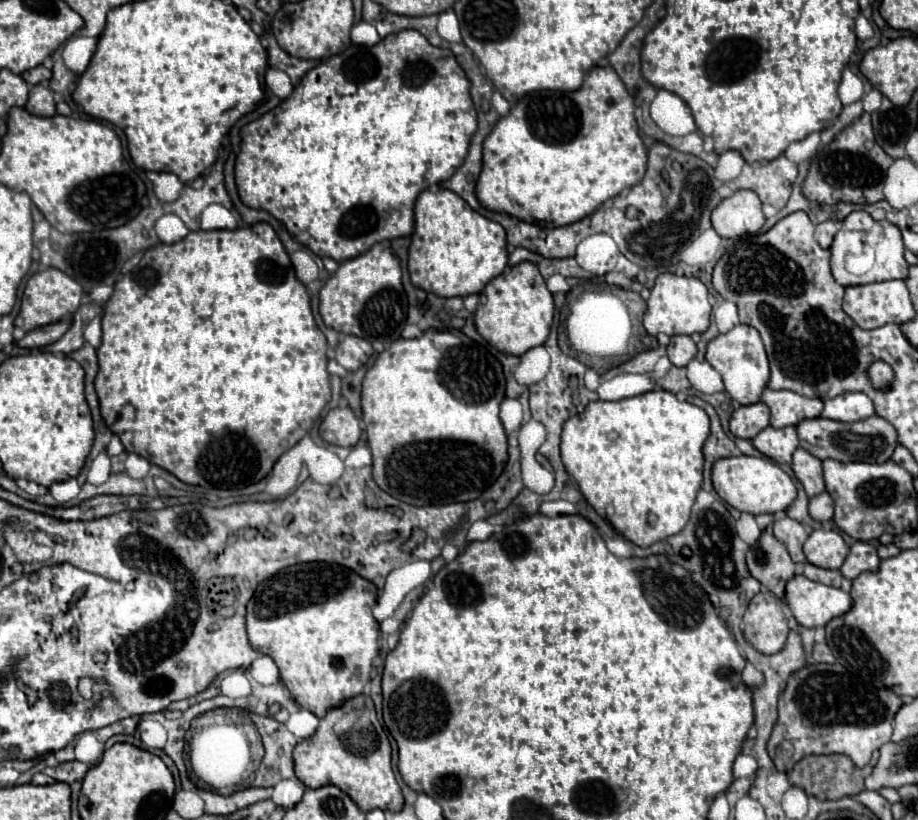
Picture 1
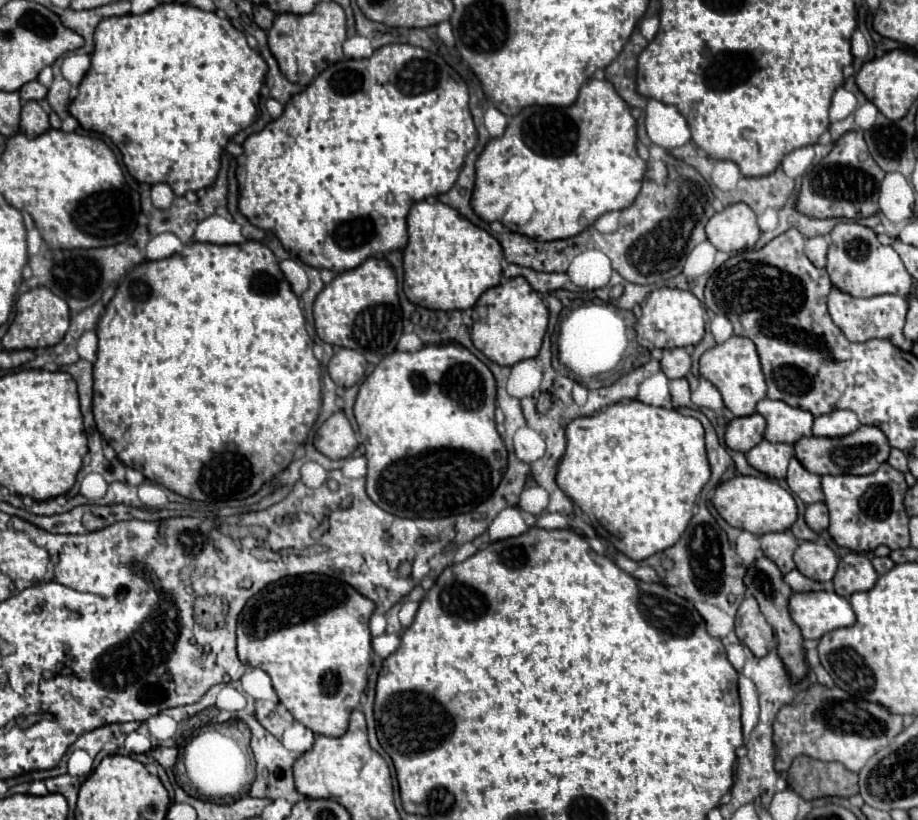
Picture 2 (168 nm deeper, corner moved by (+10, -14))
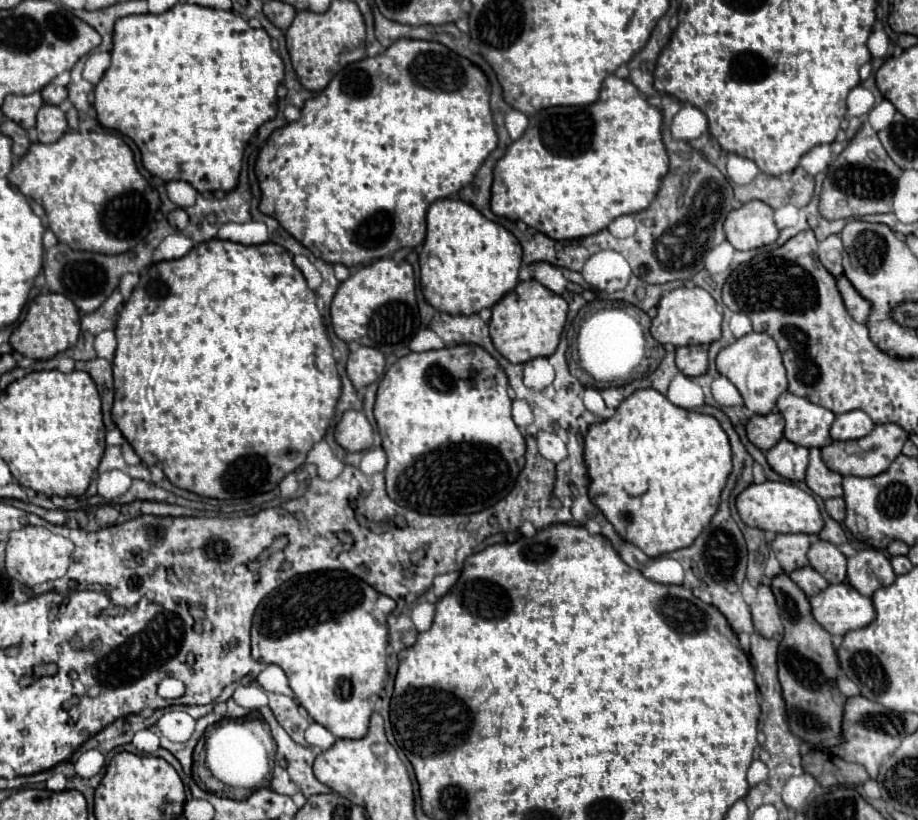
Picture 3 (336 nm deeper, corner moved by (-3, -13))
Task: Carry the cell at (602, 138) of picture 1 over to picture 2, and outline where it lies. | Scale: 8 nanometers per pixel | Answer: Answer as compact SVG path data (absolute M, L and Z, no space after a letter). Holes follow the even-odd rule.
M590 78L572 106L528 106L510 118L502 138L492 138L486 144L476 162L472 208L482 220L498 220L512 232L526 234L538 242L580 234L602 214L624 210L636 200L646 172L646 162L638 156L636 142L636 120L630 114L630 106L618 96L608 80Z

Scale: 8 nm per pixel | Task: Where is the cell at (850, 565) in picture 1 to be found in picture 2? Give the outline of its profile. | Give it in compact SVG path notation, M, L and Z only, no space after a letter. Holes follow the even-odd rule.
M848 552L840 564L838 572L834 576L834 590L842 594L844 598L850 598L854 592L866 592L870 590L878 580L876 570L872 568L872 562L858 552Z

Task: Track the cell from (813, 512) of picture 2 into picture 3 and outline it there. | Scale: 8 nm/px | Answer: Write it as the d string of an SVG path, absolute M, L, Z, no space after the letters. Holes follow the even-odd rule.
M841 497L827 499L827 501L825 501L825 511L827 511L829 517L833 517L837 523L843 523L843 519L845 519L845 501L843 501Z

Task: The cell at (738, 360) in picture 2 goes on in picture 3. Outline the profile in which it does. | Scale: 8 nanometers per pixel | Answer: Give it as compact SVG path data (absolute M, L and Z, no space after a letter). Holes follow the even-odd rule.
M755 331L747 333L729 347L721 349L715 363L717 363L717 371L739 389L745 407L751 413L759 413L759 415L771 413L775 409L777 397L787 391L787 377L785 377L785 367L781 363L781 351L767 333L755 333Z

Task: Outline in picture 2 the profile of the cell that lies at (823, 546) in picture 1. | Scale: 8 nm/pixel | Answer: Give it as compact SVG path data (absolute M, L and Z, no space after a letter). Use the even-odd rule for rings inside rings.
M804 542L794 552L796 568L806 574L808 578L814 578L818 582L828 582L836 574L838 558L826 544L816 542Z

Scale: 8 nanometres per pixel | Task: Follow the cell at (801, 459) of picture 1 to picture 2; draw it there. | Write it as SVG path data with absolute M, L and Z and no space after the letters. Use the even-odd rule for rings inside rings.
M796 458L790 460L790 466L788 466L788 476L786 476L786 482L790 486L790 490L802 498L804 504L812 504L812 502L820 502L824 500L824 494L822 494L822 478L818 474L812 474L808 472Z

